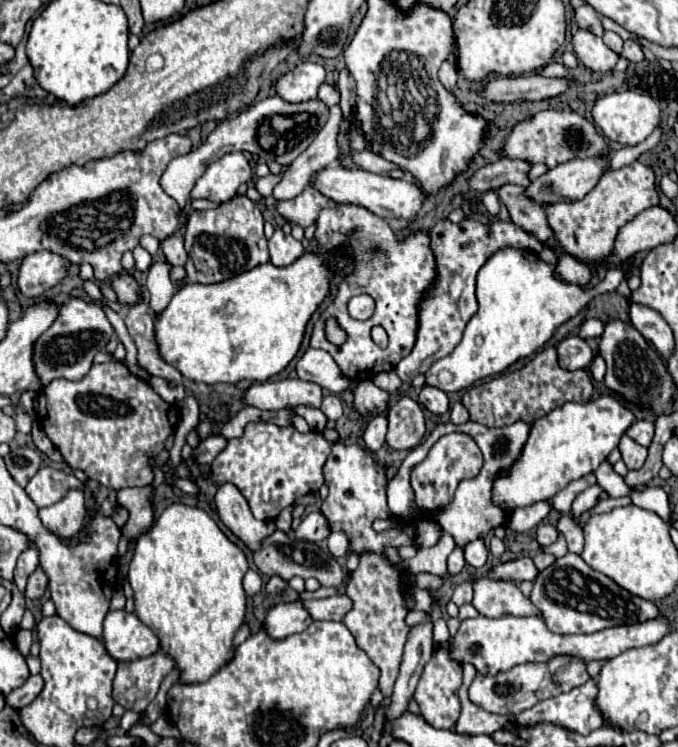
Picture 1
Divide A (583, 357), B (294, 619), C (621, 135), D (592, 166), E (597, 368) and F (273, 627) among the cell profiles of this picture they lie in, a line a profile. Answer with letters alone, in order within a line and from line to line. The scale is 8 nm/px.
A
B F
C
D
E

